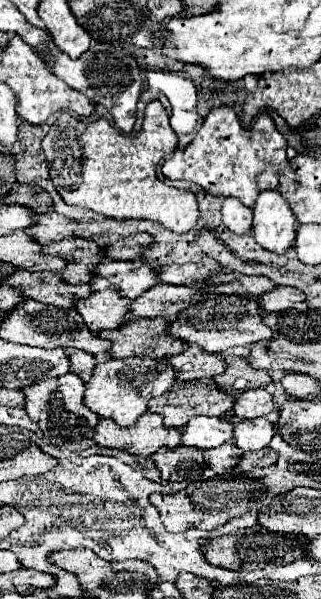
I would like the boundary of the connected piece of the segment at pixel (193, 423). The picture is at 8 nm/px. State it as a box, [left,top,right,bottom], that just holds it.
[182,417,234,449]

